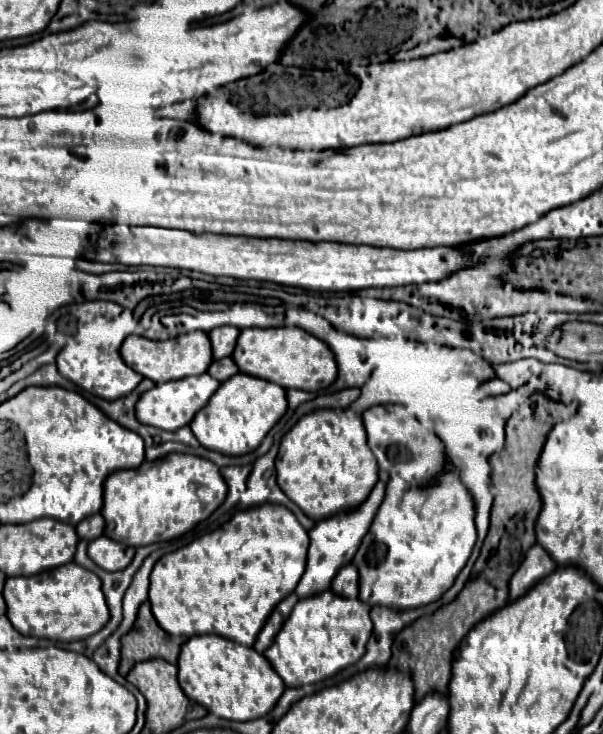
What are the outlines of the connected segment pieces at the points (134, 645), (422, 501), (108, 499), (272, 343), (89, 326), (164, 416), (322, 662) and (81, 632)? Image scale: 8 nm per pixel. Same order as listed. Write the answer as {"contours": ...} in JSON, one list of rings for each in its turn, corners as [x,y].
{"contours":[[[[144,602],[138,610],[138,618],[132,630],[122,640],[122,660],[120,660],[120,674],[126,676],[136,662],[162,658],[170,664],[176,664],[180,646],[184,638],[168,636],[154,620],[150,612],[150,602]]],[[[452,462],[448,466],[450,466],[450,472],[442,474],[438,478],[438,484],[434,486],[422,486],[422,488],[416,488],[416,486],[408,488],[406,484],[394,486],[394,478],[390,478],[386,498],[382,506],[378,508],[378,514],[368,534],[362,538],[360,550],[352,558],[352,564],[358,568],[358,574],[360,574],[358,598],[364,604],[370,604],[372,608],[384,606],[392,610],[412,610],[412,608],[432,604],[454,584],[458,572],[468,562],[476,542],[474,504],[466,488],[458,480]]],[[[168,454],[134,470],[118,470],[104,482],[104,536],[136,548],[178,538],[206,520],[226,500],[226,490],[218,466],[194,454]]],[[[244,328],[232,354],[240,372],[260,376],[282,388],[318,392],[338,378],[338,366],[332,350],[302,328]]],[[[94,300],[94,302],[84,302],[84,304],[72,304],[70,312],[76,314],[78,318],[78,330],[76,334],[66,342],[66,346],[60,350],[56,364],[58,372],[72,380],[78,388],[100,396],[104,400],[116,400],[126,394],[130,394],[140,382],[142,376],[128,368],[118,352],[118,346],[112,342],[112,324],[114,320],[122,314],[122,306],[116,302],[106,302],[106,300]]],[[[200,374],[200,376],[184,378],[184,380],[158,384],[138,400],[138,420],[148,426],[156,426],[160,430],[174,432],[192,422],[196,412],[202,410],[210,402],[210,398],[218,390],[218,386],[220,386],[220,382],[216,378],[212,378],[210,374]]],[[[330,590],[298,600],[282,630],[276,634],[274,644],[264,652],[264,656],[282,678],[286,688],[300,688],[332,678],[364,656],[366,642],[372,634],[372,620],[368,612],[368,606],[364,606],[358,598],[346,600]]],[[[74,562],[44,570],[30,578],[8,578],[4,586],[4,600],[8,606],[8,620],[24,636],[72,642],[96,634],[108,622],[108,604],[100,578]]]]}

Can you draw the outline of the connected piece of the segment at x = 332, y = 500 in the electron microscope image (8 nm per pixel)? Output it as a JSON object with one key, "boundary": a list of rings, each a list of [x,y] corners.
{"boundary":[[[324,408],[302,416],[282,438],[276,474],[282,492],[312,520],[356,510],[378,482],[378,464],[366,444],[362,416],[350,408]]]}

